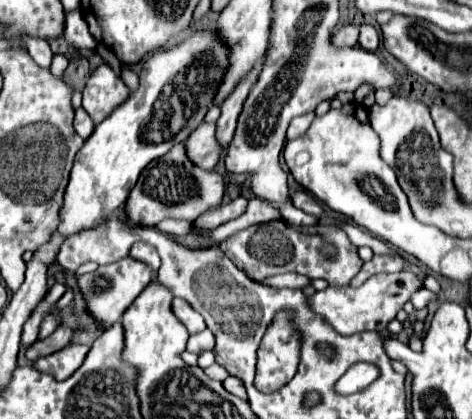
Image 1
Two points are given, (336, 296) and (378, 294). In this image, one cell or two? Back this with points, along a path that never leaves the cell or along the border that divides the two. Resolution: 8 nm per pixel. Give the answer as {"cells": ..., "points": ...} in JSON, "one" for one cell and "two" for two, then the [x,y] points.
{"cells":"one","points":[[356,307]]}

